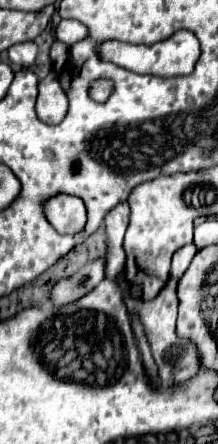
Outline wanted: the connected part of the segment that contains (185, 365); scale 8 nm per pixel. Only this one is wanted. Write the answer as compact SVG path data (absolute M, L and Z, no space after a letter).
M169 280L165 284L165 288L159 292L161 296L153 302L143 302L143 300L133 299L129 290L124 293L124 302L127 306L127 310L132 320L138 316L140 323L145 328L145 336L147 336L147 342L151 346L151 352L153 352L153 358L155 358L155 364L159 368L159 378L161 378L161 386L163 388L169 388L169 386L177 386L179 382L183 380L189 380L193 378L197 372L199 372L199 366L197 366L197 352L195 352L195 346L189 342L189 340L183 340L183 338L177 338L175 334L175 320L177 320L177 282Z

